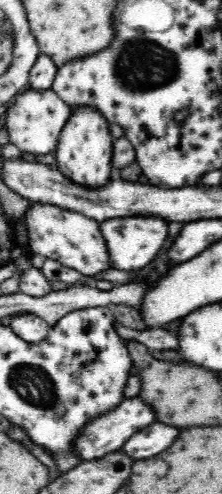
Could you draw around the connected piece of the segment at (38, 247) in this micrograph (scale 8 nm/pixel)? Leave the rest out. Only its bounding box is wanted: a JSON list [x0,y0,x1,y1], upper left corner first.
[25,203,112,279]

